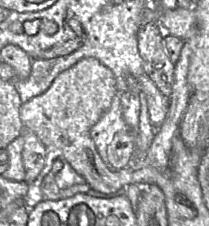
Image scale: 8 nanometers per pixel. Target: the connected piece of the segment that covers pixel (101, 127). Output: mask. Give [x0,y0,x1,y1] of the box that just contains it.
[90,90,129,168]

